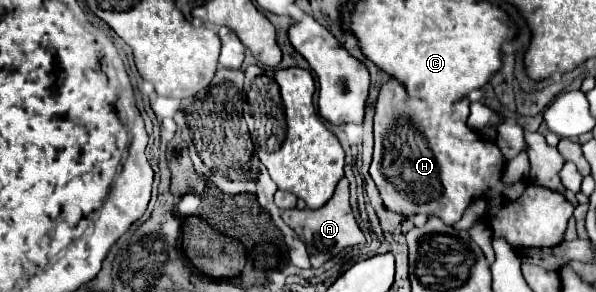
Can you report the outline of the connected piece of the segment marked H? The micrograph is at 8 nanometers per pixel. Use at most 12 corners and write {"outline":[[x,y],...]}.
{"outline":[[382,85],[374,179],[384,205],[456,223],[484,199],[514,251],[556,247],[574,205],[502,181],[504,157],[450,113]]}

